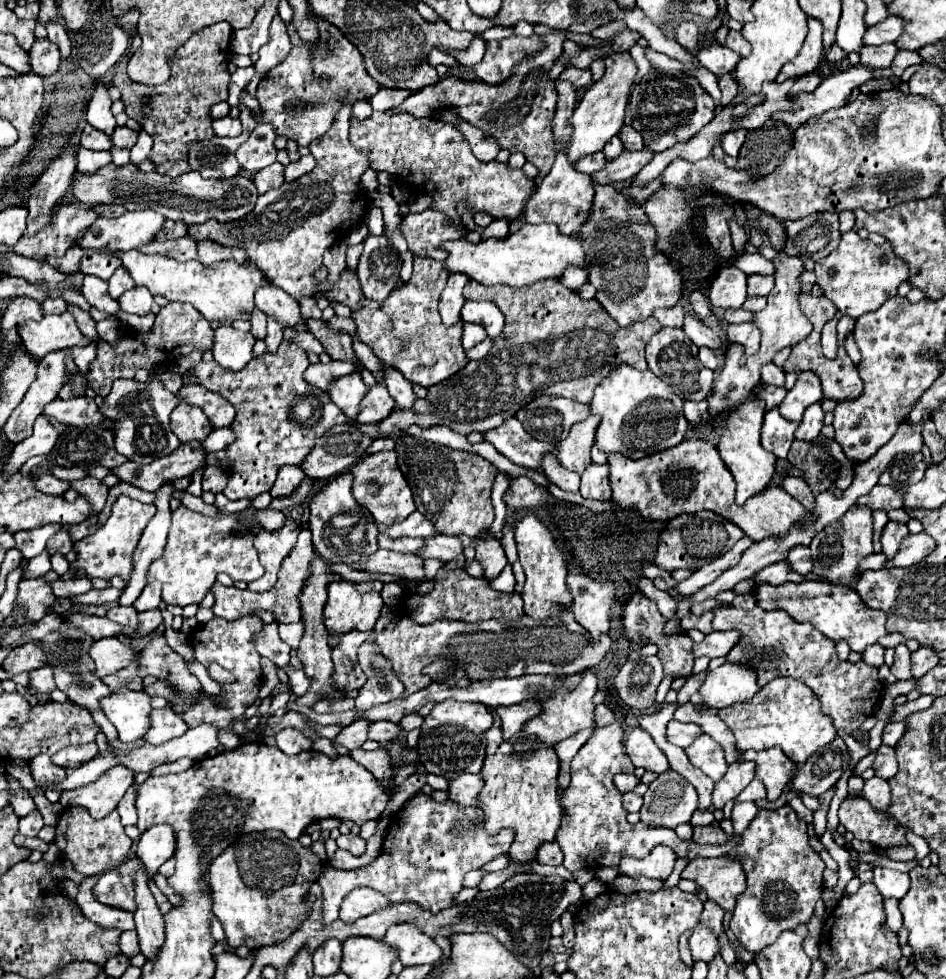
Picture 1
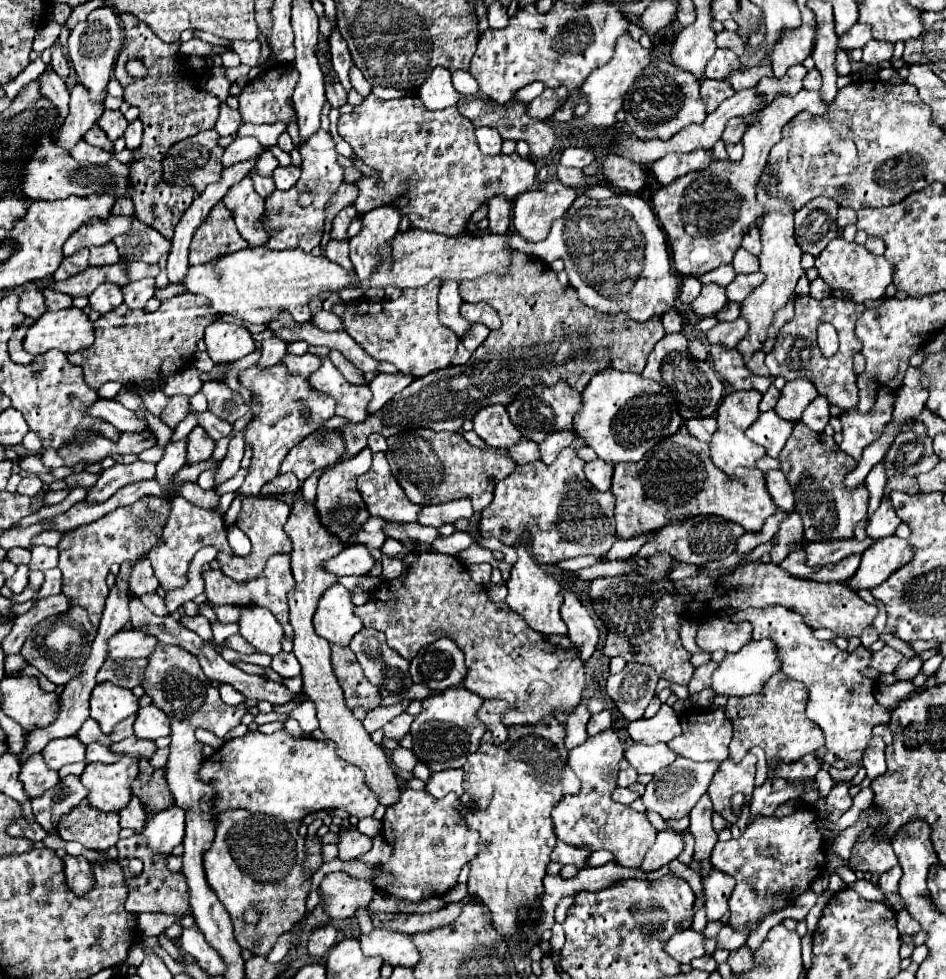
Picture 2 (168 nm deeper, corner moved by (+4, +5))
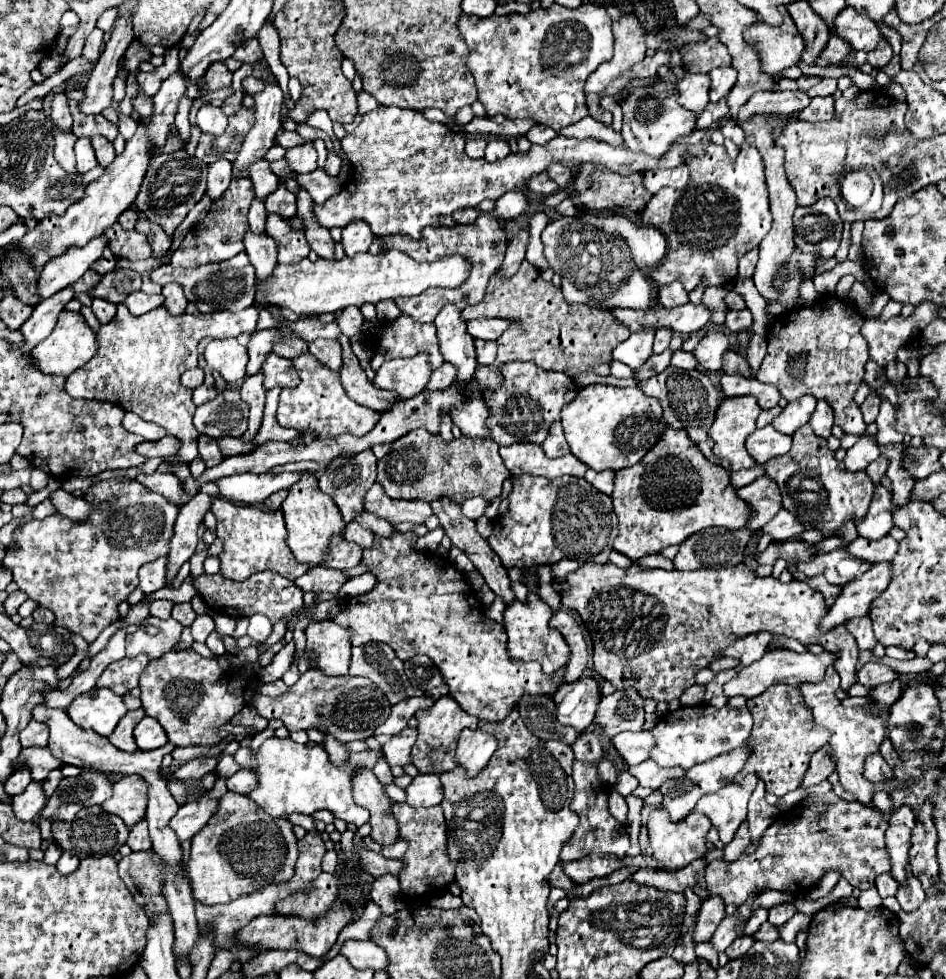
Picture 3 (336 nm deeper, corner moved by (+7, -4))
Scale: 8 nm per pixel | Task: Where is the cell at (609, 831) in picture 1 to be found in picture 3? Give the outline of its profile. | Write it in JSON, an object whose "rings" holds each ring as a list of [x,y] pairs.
{"rings":[[[573,761],[573,779],[575,779],[575,793],[571,801],[571,809],[579,815],[579,827],[573,837],[565,843],[560,852],[562,861],[576,861],[587,857],[589,853],[605,853],[625,857],[631,841],[625,831],[625,825],[619,823],[607,811],[607,789],[597,779],[597,763],[587,767],[581,761]]]}

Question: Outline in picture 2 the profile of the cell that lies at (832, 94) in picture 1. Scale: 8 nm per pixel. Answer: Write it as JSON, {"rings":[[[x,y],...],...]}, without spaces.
{"rings":[[[800,90],[794,96],[778,96],[760,112],[760,120],[748,126],[742,138],[744,153],[740,162],[714,160],[708,168],[690,172],[680,180],[662,186],[654,194],[654,212],[668,234],[676,272],[680,272],[682,276],[698,278],[704,272],[718,268],[720,264],[732,262],[742,236],[752,226],[758,226],[760,216],[764,214],[764,208],[756,200],[756,182],[766,166],[768,152],[776,142],[780,142],[784,124],[788,124],[798,112],[804,110],[810,114],[824,114],[826,110],[830,110],[830,104],[824,104],[824,100],[820,100],[820,90]]]}

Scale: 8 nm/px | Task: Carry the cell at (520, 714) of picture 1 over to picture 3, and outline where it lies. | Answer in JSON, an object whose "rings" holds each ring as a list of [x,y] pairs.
{"rings":[[[465,729],[457,743],[457,765],[463,767],[469,777],[475,777],[491,759],[497,749],[497,741],[493,735],[481,729]]]}

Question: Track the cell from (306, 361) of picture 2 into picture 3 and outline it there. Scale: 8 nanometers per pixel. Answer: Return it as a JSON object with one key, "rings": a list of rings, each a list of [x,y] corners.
{"rings":[[[269,353],[265,359],[263,377],[265,377],[265,389],[273,389],[277,385],[279,387],[295,387],[299,381],[293,363],[275,353]]]}

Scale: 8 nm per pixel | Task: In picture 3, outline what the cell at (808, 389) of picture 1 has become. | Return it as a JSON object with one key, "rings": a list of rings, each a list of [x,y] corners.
{"rings":[[[799,397],[797,401],[789,403],[779,417],[773,419],[773,427],[779,431],[779,433],[785,433],[785,435],[793,435],[799,427],[803,427],[809,417],[813,415],[813,409],[815,409],[815,403],[817,399],[815,397]]]}

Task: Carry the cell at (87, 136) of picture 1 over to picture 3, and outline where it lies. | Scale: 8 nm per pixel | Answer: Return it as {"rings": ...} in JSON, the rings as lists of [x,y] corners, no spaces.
{"rings":[[[93,137],[91,139],[93,147],[95,147],[95,155],[101,167],[107,167],[113,159],[115,159],[115,149],[111,141],[105,141],[105,137]]]}

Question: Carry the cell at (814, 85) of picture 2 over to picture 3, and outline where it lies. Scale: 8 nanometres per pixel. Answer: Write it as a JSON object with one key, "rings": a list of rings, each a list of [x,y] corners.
{"rings":[[[821,79],[815,87],[811,87],[807,91],[809,97],[827,97],[827,95],[833,95],[837,91],[837,81],[835,79]]]}

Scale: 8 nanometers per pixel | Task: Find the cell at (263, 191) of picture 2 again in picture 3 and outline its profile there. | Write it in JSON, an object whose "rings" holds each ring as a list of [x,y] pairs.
{"rings":[[[255,199],[249,209],[249,227],[253,233],[265,233],[265,217],[267,217],[267,213],[265,213],[263,201]]]}

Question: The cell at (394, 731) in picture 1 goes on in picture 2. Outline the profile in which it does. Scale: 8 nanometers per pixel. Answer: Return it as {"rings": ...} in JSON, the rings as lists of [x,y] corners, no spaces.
{"rings":[[[402,712],[400,716],[392,718],[382,730],[384,730],[384,736],[386,738],[394,738],[394,740],[402,740],[404,734],[410,730],[410,724],[412,724],[414,716],[410,716],[408,712]]]}

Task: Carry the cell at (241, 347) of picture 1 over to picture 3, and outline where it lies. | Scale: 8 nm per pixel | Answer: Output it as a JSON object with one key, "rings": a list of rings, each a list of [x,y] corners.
{"rings":[[[215,339],[205,349],[205,363],[207,369],[217,371],[225,381],[237,383],[245,377],[247,349],[237,339]]]}

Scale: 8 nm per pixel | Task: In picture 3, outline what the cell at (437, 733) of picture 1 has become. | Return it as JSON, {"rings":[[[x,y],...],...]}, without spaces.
{"rings":[[[441,697],[435,701],[433,707],[429,709],[423,709],[423,711],[417,711],[415,717],[419,719],[419,737],[417,737],[417,743],[413,745],[413,751],[411,751],[411,761],[413,765],[421,771],[421,773],[445,773],[445,771],[451,771],[455,769],[455,747],[457,747],[457,739],[459,739],[459,733],[465,729],[465,727],[471,727],[471,729],[477,729],[477,717],[471,717],[469,713],[465,713],[457,701],[453,701],[451,697]]]}

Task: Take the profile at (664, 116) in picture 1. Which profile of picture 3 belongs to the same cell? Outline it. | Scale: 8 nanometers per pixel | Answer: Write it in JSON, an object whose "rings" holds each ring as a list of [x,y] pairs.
{"rings":[[[659,81],[651,87],[637,87],[633,97],[629,101],[625,99],[623,107],[623,139],[625,145],[633,151],[643,151],[649,153],[651,157],[661,157],[667,153],[669,145],[685,135],[691,135],[695,131],[695,115],[683,109],[677,99],[679,91],[675,85]]]}

